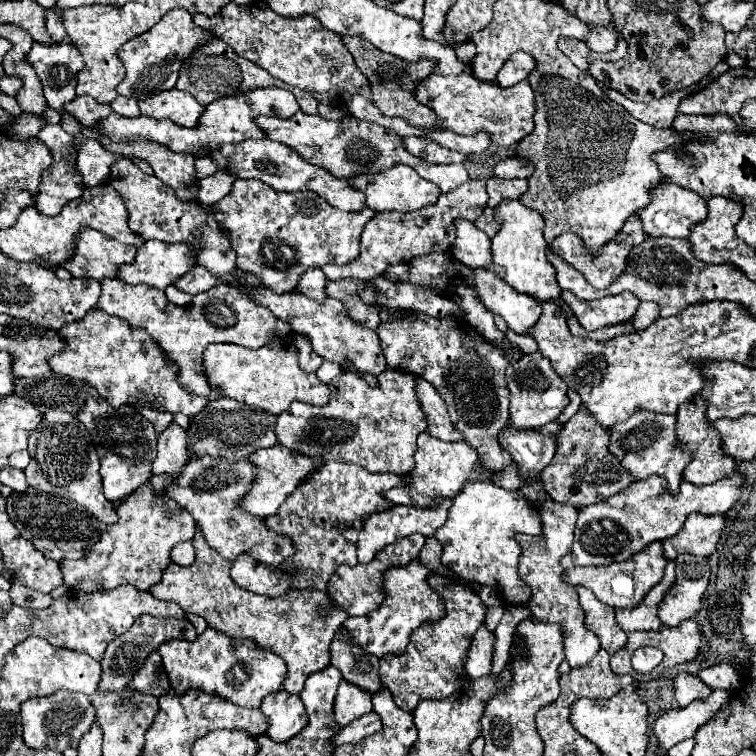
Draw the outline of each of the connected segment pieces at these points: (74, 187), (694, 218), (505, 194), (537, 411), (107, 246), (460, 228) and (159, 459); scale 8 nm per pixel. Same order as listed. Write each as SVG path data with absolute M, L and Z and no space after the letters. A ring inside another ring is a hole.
M45 125L45 129L41 129L41 133L37 133L37 137L45 145L49 145L55 163L49 167L49 171L43 173L43 179L41 179L41 185L39 185L39 193L33 197L35 199L35 207L41 213L45 213L45 215L57 215L57 213L61 213L63 205L73 201L73 197L81 197L81 191L85 187L83 179L81 179L81 173L75 167L77 151L73 147L73 137L69 133L65 133L61 129L61 125Z
M663 181L661 187L651 191L651 203L639 213L645 233L649 237L689 237L691 227L699 221L705 221L707 217L707 201L685 187L673 185L671 181Z
M495 175L487 181L489 207L497 207L505 199L519 199L527 191L527 179L497 179Z
M541 353L523 355L519 361L511 361L507 369L507 385L511 393L511 425L517 429L543 427L551 421L557 421L569 403L565 381L561 381L547 357L541 357Z
M83 229L77 237L75 257L63 267L79 279L115 279L121 265L135 261L135 251L135 247L113 241L95 229Z
M457 219L457 239L451 247L451 253L463 263L473 269L487 267L491 263L491 241L489 237L477 229L473 223Z
M171 423L159 435L157 457L153 461L153 475L165 475L169 481L175 481L181 475L187 461L187 433L177 423Z

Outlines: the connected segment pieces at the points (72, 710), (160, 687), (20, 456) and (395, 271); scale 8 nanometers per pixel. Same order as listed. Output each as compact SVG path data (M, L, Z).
M57 691L49 697L35 697L21 705L23 717L23 739L31 749L57 749L65 751L67 747L77 747L79 739L91 729L95 719L95 709L87 695L73 691Z
M151 653L145 661L145 665L135 673L133 681L129 683L131 691L139 691L139 693L151 693L155 697L161 697L169 691L169 683L165 677L157 677L155 671L163 665L161 657L157 653Z
M15 451L9 455L9 465L17 469L25 469L29 465L29 453L27 451Z
M401 263L401 265L389 265L387 269L387 279L389 281L407 281L409 279L409 265Z

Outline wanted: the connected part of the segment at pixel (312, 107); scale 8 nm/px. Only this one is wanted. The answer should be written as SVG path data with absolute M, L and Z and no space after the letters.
M285 85L285 89L291 89L295 93L295 97L299 101L299 107L301 107L303 113L309 113L309 115L317 113L317 101L313 97L309 97L309 93L305 93L305 91L297 89L297 87L287 87L287 85Z

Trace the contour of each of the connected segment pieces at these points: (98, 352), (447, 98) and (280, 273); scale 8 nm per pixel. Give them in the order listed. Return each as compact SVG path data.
M91 309L81 321L65 325L63 329L59 329L59 333L67 339L67 347L65 351L49 359L51 369L59 375L87 381L113 407L139 405L195 417L213 399L221 397L217 389L213 389L213 395L209 397L189 393L177 381L177 365L169 363L165 353L161 353L161 347L153 341L153 337L149 337L149 333L145 333L145 329L131 329L127 321L107 315L101 309Z
M461 73L453 77L431 75L429 79L417 85L415 97L419 103L427 105L437 113L439 125L443 129L473 135L477 131L487 131L491 141L501 147L513 147L523 137L533 133L533 115L535 115L535 95L527 79L513 87L499 87L495 83L477 81L471 73Z
M237 179L231 193L225 195L215 205L215 213L217 213L217 219L229 231L231 245L237 251L237 267L243 269L245 273L257 275L263 281L263 285L267 289L271 289L273 293L291 291L299 283L299 277L311 267L321 267L327 263L345 265L345 263L357 259L361 231L363 231L365 223L375 215L367 207L359 213L341 211L341 209L325 203L325 199L321 199L313 191L283 193L283 191L269 189L265 183L255 181L255 179Z

